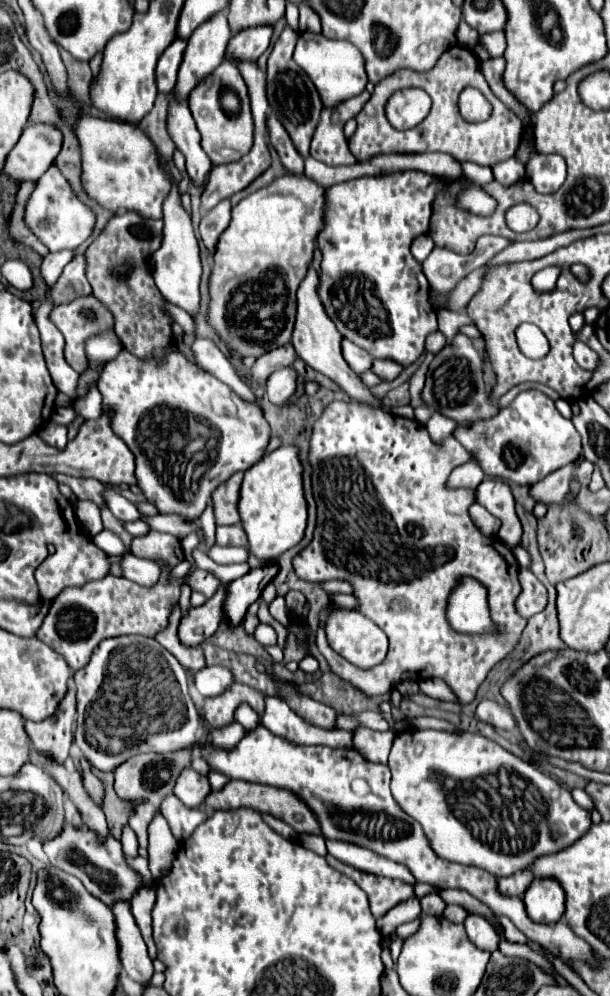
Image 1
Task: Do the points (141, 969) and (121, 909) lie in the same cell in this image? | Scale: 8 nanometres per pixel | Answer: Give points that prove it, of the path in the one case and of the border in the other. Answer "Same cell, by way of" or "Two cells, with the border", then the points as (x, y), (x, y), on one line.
Same cell, by way of (130, 939)

